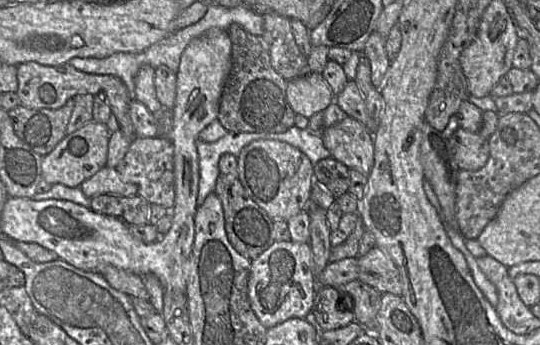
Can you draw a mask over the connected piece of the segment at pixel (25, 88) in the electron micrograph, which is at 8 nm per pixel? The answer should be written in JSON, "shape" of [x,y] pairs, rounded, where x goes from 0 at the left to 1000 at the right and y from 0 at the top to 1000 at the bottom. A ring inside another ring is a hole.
{"shape":[[[50,180],[31,191],[33,258],[37,304],[54,316],[107,316],[122,301],[128,287],[143,275],[191,272],[213,333],[220,377],[239,403],[254,397],[241,339],[241,299],[250,290],[241,278],[231,241],[207,217],[176,217],[150,209],[120,183],[107,191],[85,191],[67,180]]]}

